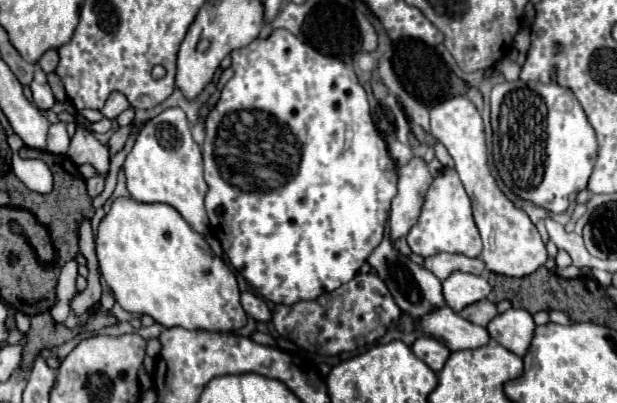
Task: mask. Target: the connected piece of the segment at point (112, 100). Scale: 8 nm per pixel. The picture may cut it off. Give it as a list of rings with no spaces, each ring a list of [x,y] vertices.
[[[112,92],[112,94],[110,94],[110,98],[106,100],[106,106],[102,108],[102,114],[104,114],[106,118],[114,120],[114,118],[116,118],[120,112],[124,112],[126,108],[130,108],[130,104],[128,104],[126,96],[124,96],[124,94],[120,94],[120,92]]]

